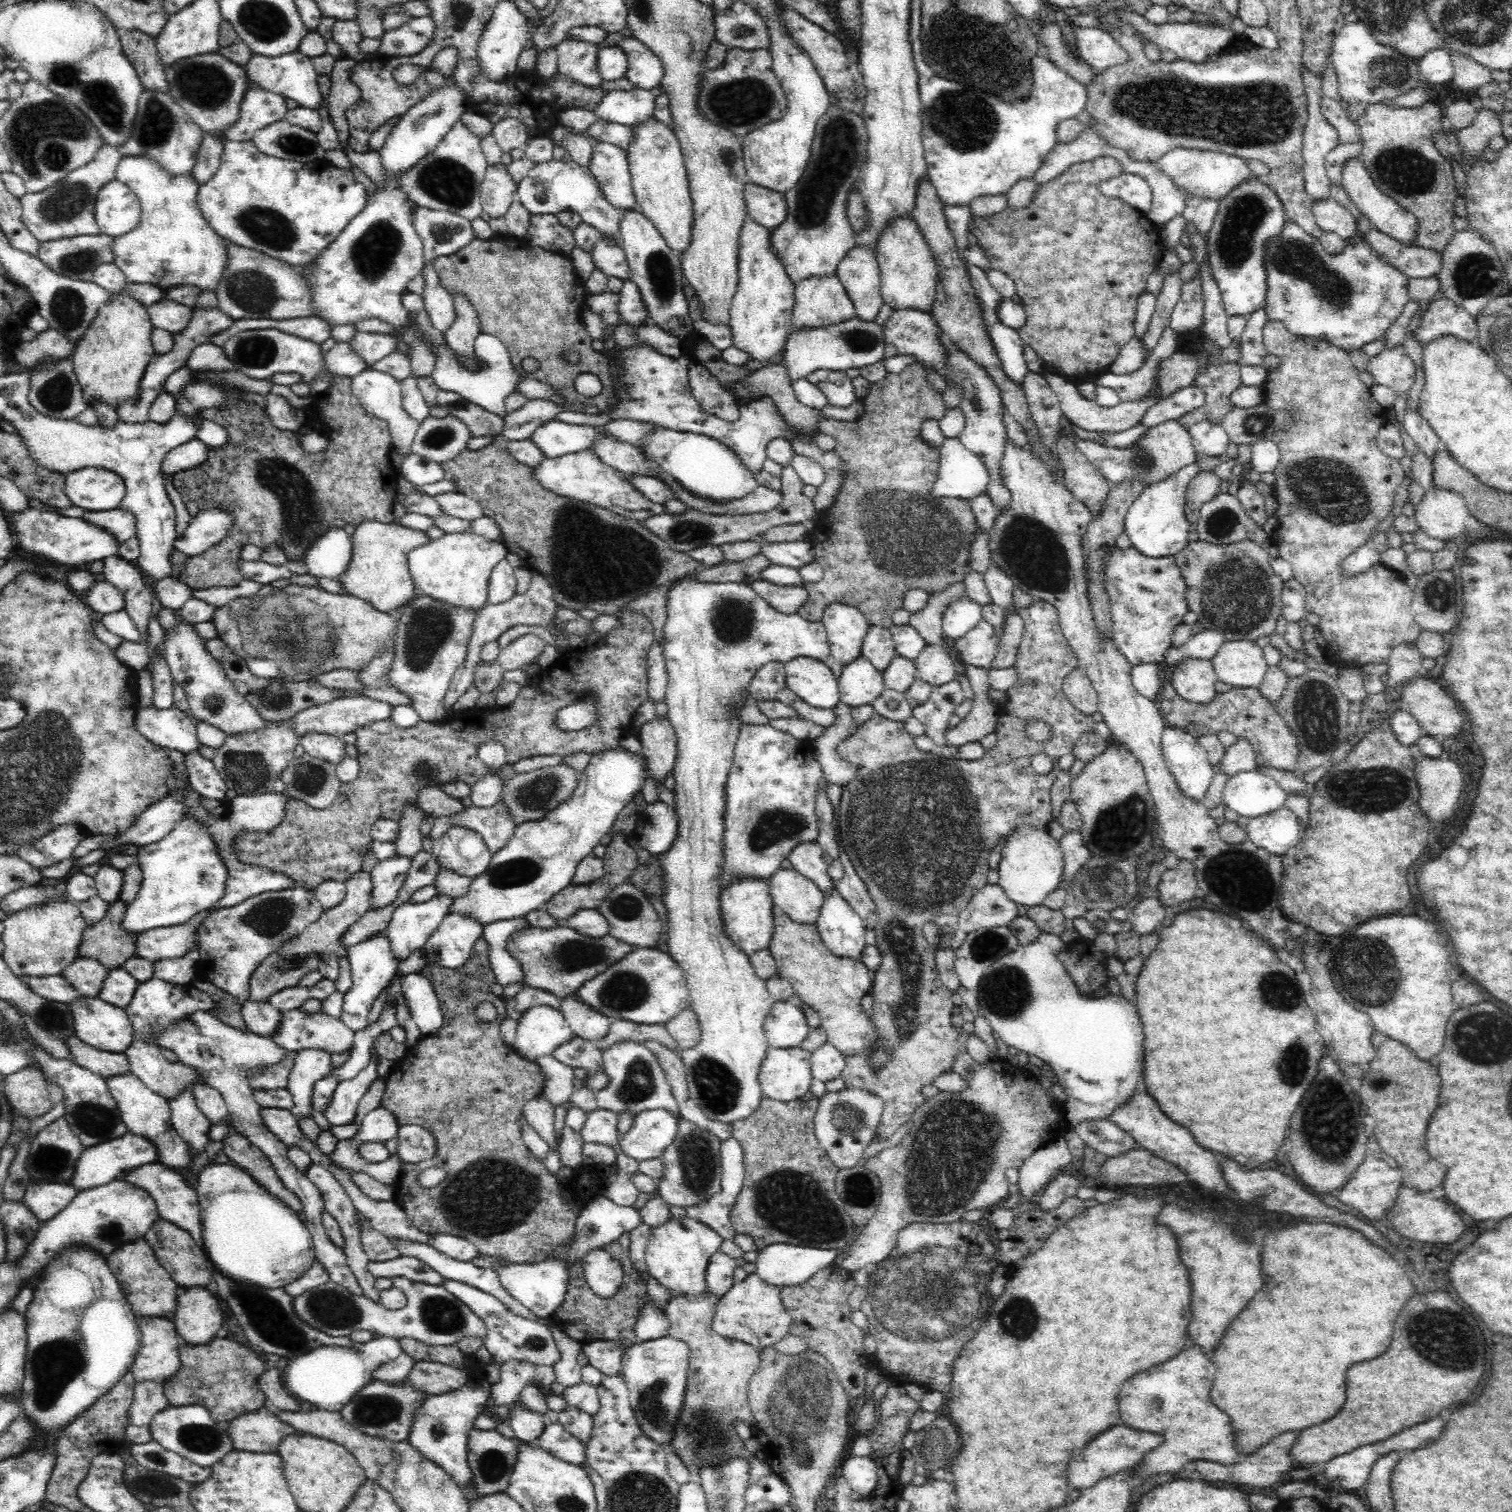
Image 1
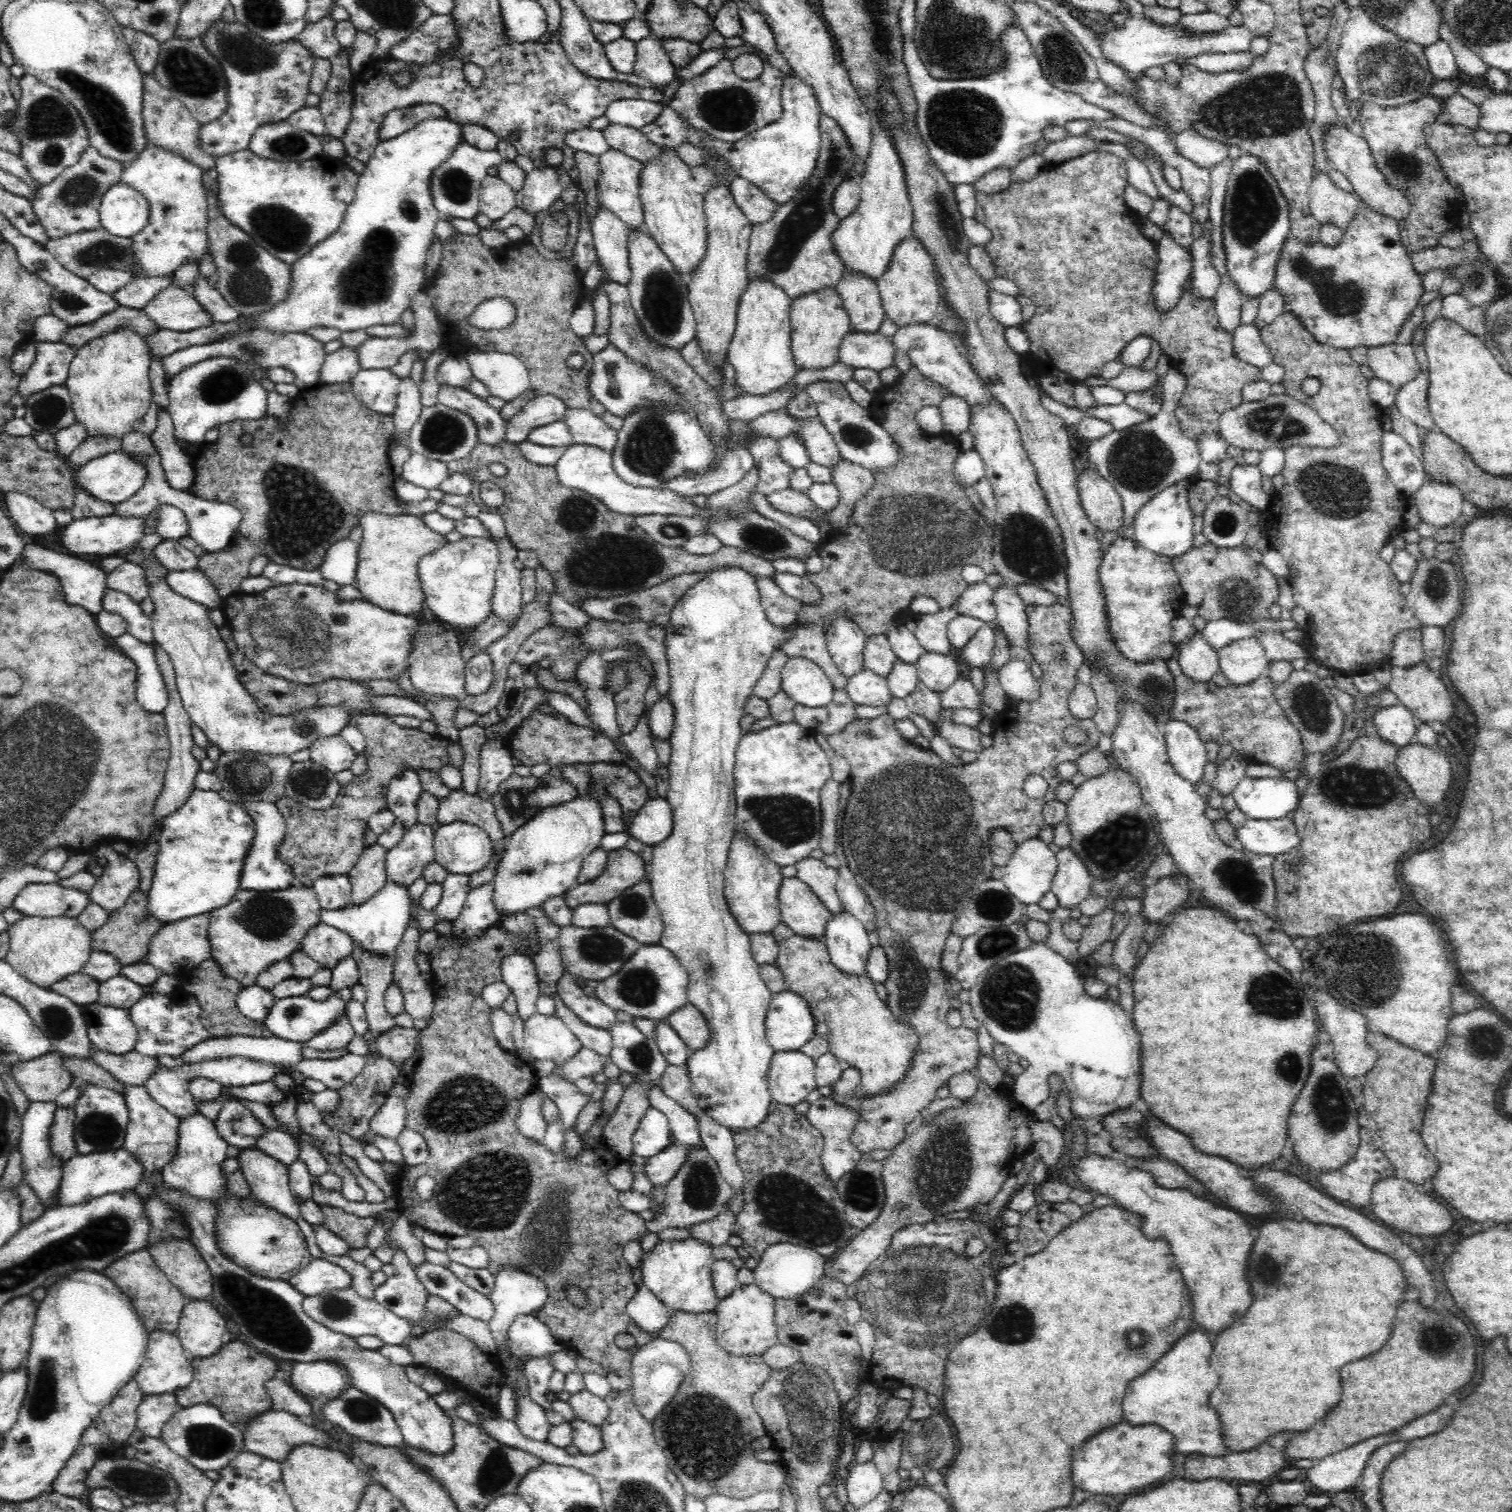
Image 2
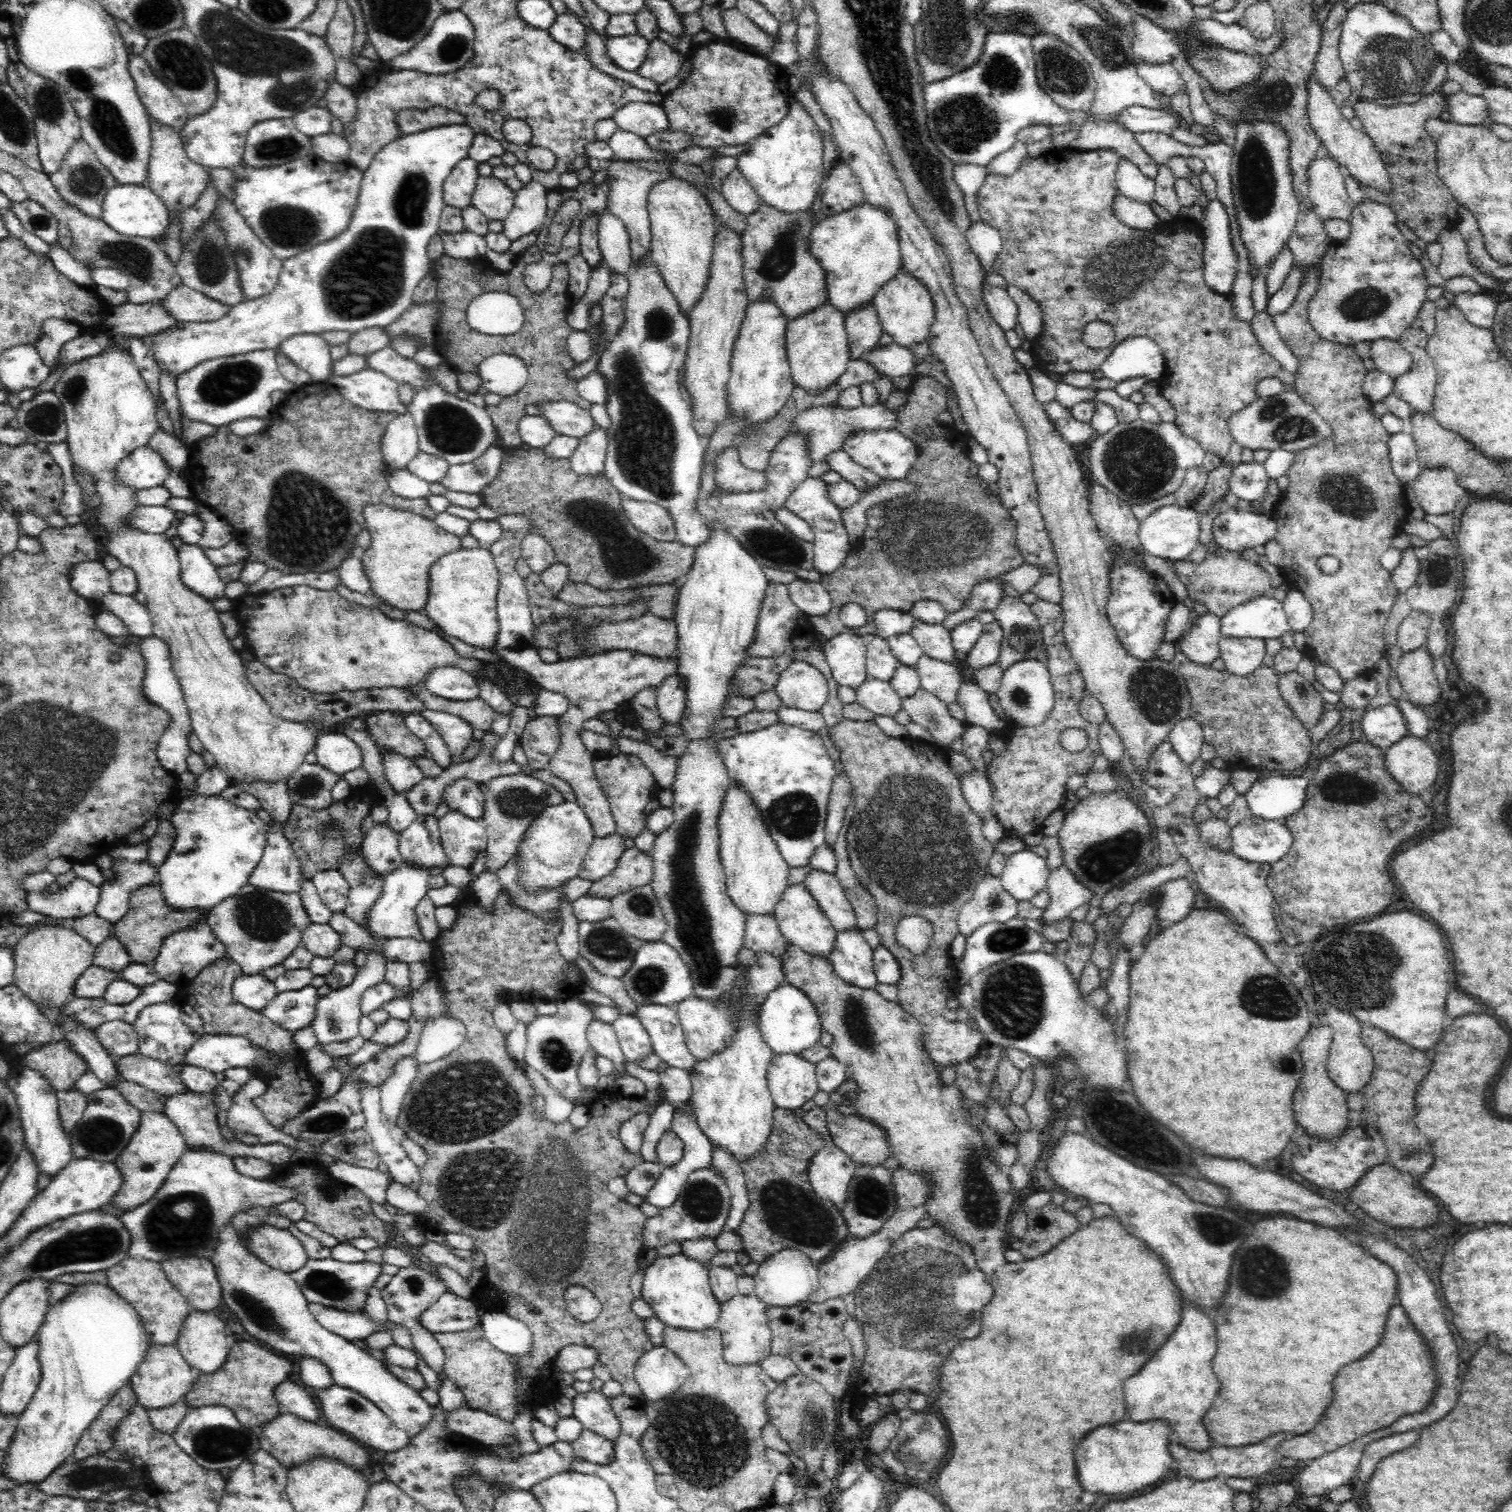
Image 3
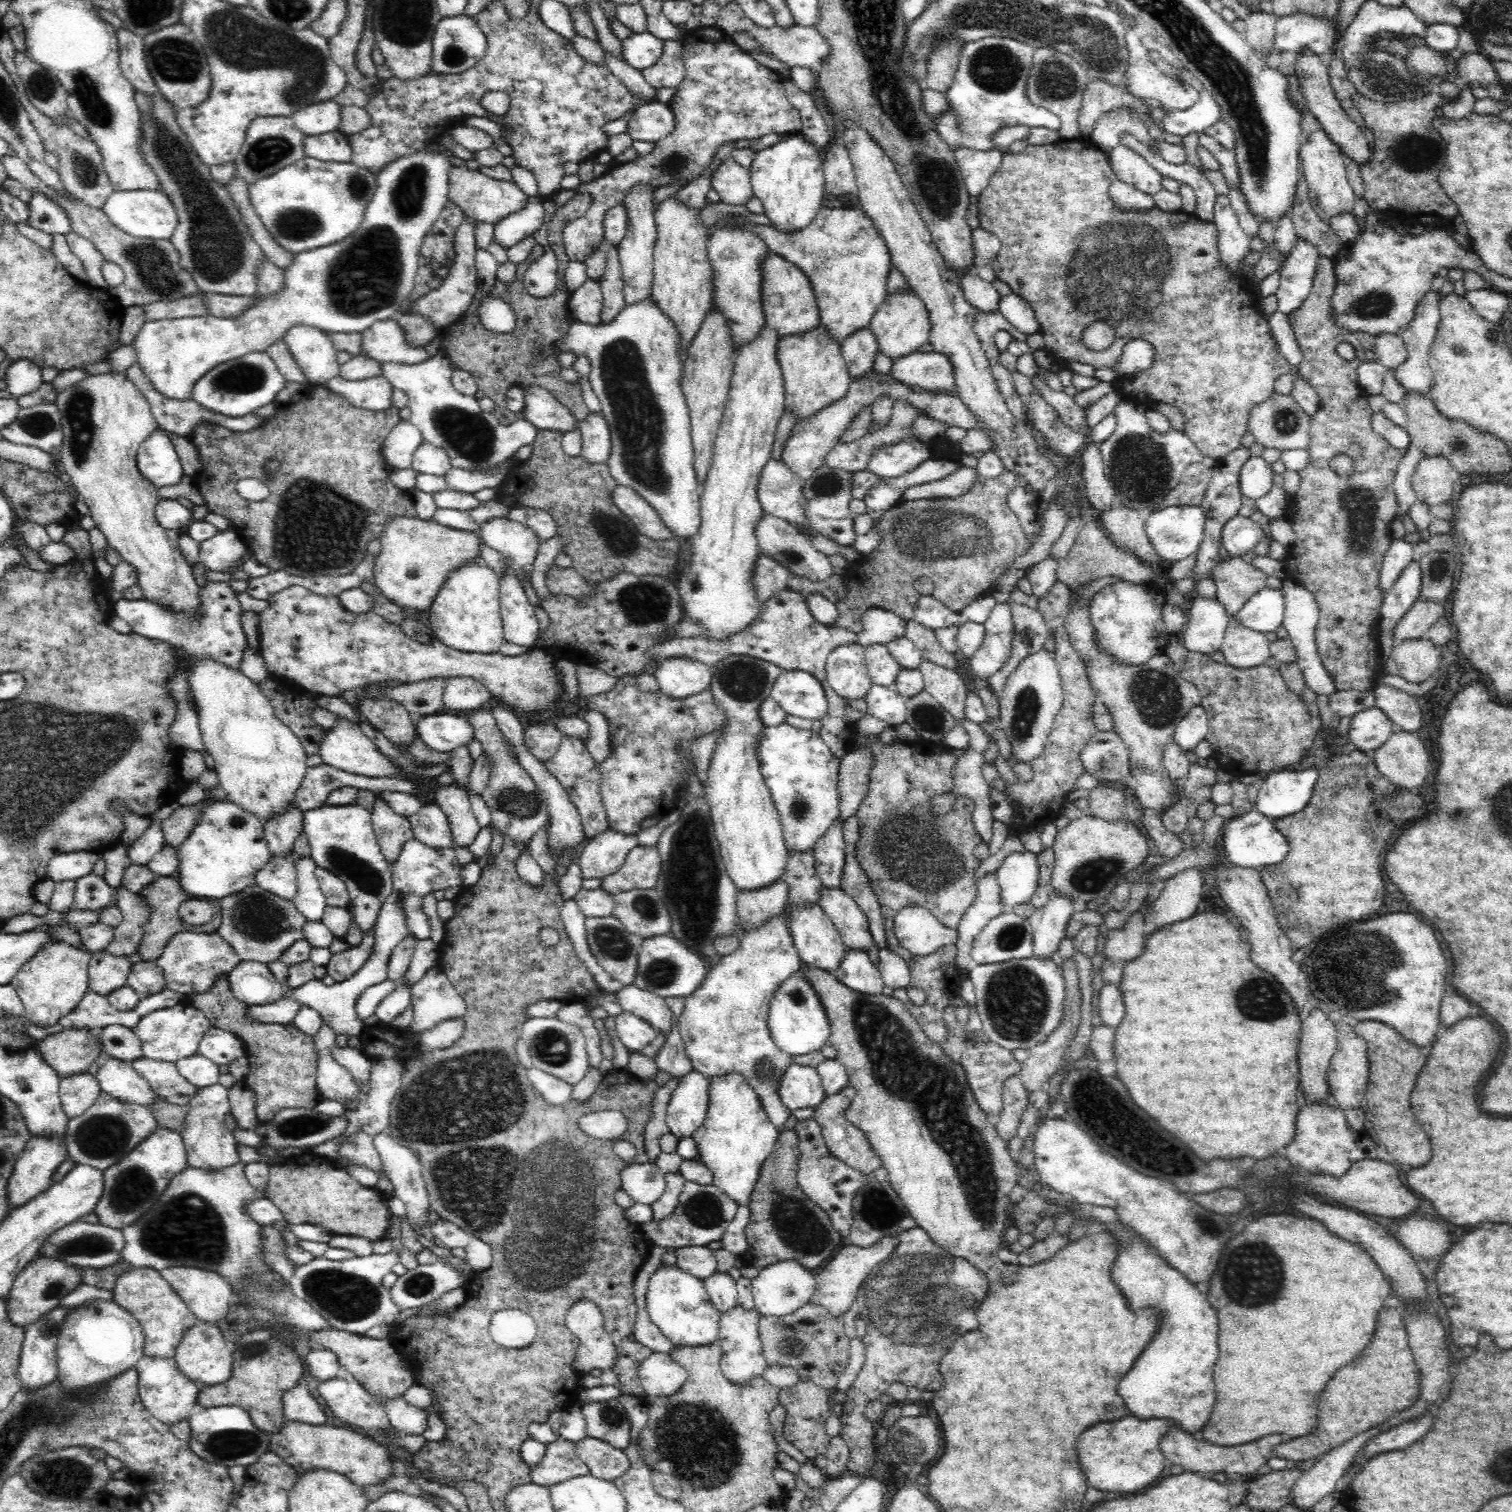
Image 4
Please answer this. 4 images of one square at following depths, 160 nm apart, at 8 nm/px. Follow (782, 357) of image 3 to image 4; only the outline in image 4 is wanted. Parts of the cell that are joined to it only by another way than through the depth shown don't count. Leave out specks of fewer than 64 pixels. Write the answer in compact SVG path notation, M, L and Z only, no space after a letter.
M764 327L751 343L738 348L735 354L733 376L729 382L729 397L721 418L713 445L713 459L700 491L700 526L690 541L690 570L681 574L678 592L684 602L688 620L703 625L703 636L707 640L722 641L740 632L757 617L761 604L753 585L753 567L756 565L759 546L755 533L756 523L764 510L757 490L759 475L765 464L772 459L778 422L785 410L785 390L782 372L777 362L779 337L773 328Z

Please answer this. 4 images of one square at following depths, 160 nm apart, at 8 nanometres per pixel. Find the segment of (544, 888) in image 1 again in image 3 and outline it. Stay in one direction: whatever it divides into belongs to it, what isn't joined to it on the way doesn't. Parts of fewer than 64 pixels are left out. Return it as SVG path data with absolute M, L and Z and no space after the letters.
M562 802L554 807L547 807L538 819L530 824L519 844L521 885L527 890L540 888L558 888L578 876L580 866L594 839L588 816L577 802Z

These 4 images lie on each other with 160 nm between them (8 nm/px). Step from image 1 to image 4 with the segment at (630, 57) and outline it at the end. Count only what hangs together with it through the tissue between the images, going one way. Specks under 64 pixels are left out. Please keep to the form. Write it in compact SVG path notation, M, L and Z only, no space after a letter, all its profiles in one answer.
M666 39L663 42L663 53L654 66L641 70L646 80L656 90L675 88L681 85L685 77L683 61L683 41L681 39Z

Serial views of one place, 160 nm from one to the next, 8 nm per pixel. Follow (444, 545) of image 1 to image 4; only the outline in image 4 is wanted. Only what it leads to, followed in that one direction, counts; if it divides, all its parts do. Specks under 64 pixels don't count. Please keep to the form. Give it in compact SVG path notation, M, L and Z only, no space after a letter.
M478 560L455 568L447 576L447 583L435 595L429 608L429 624L435 638L454 650L467 653L492 654L499 651L505 639L499 599L499 577Z

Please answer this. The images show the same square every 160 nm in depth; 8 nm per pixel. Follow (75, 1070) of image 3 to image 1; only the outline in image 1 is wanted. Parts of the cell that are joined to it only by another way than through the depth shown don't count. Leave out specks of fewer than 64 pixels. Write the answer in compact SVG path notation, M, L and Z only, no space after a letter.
M32 1064L1 1077L1 1082L12 1111L26 1114L28 1118L42 1116L64 1100L59 1086L48 1081L43 1071Z

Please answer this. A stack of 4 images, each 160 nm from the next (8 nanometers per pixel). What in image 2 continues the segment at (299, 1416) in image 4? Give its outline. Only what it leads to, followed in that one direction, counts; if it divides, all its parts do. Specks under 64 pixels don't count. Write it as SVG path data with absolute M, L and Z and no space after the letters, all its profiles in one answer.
M268 1380L265 1382L266 1391L274 1404L274 1411L286 1411L294 1416L310 1416L312 1406L298 1396L292 1385L288 1386L284 1380Z

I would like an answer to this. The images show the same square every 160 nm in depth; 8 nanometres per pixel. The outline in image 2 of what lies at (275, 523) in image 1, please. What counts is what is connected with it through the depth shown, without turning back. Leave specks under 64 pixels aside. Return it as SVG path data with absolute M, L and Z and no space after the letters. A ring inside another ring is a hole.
M350 383L332 385L318 384L311 388L301 389L292 403L292 413L289 414L288 424L279 424L277 419L270 415L266 415L264 418L258 420L234 421L219 424L217 426L219 438L216 441L207 441L202 445L198 454L191 458L195 479L188 488L189 493L198 498L231 504L238 508L240 515L242 515L242 520L240 520L237 533L232 539L231 546L215 553L203 555L199 557L199 561L197 562L197 568L214 583L215 590L217 590L218 594L223 598L239 591L241 582L249 578L249 566L252 559L256 558L258 555L264 555L268 557L269 561L281 563L282 566L298 567L300 570L309 571L319 570L325 561L324 557L326 556L326 551L335 542L343 538L348 538L350 531L356 528L356 526L359 526L359 518L362 517L362 514L370 512L398 515L407 514L407 508L405 508L403 501L395 496L393 489L395 474L390 468L389 461L389 447L391 446L394 428L391 415L380 414L364 406L361 402L358 402ZM244 434L250 434L250 436L252 436L252 440L254 440L252 446L244 446L244 444L242 444L241 441Z

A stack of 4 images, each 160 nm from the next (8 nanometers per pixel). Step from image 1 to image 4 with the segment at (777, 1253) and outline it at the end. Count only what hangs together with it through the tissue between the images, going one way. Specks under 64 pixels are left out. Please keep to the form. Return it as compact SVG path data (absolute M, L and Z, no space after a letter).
M783 1259L783 1262L776 1262L759 1271L760 1274L751 1281L754 1305L760 1317L782 1318L812 1302L815 1277L794 1259Z

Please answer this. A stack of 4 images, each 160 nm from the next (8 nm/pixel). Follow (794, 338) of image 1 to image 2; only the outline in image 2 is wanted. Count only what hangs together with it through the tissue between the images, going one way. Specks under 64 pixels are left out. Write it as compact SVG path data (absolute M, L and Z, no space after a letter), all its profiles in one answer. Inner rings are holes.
M851 332L839 347L839 362L874 372L895 368L896 347L878 332ZM787 383L779 391L763 397L738 394L732 400L721 403L722 414L726 422L740 421L748 424L767 412L784 408L792 394L792 383Z

